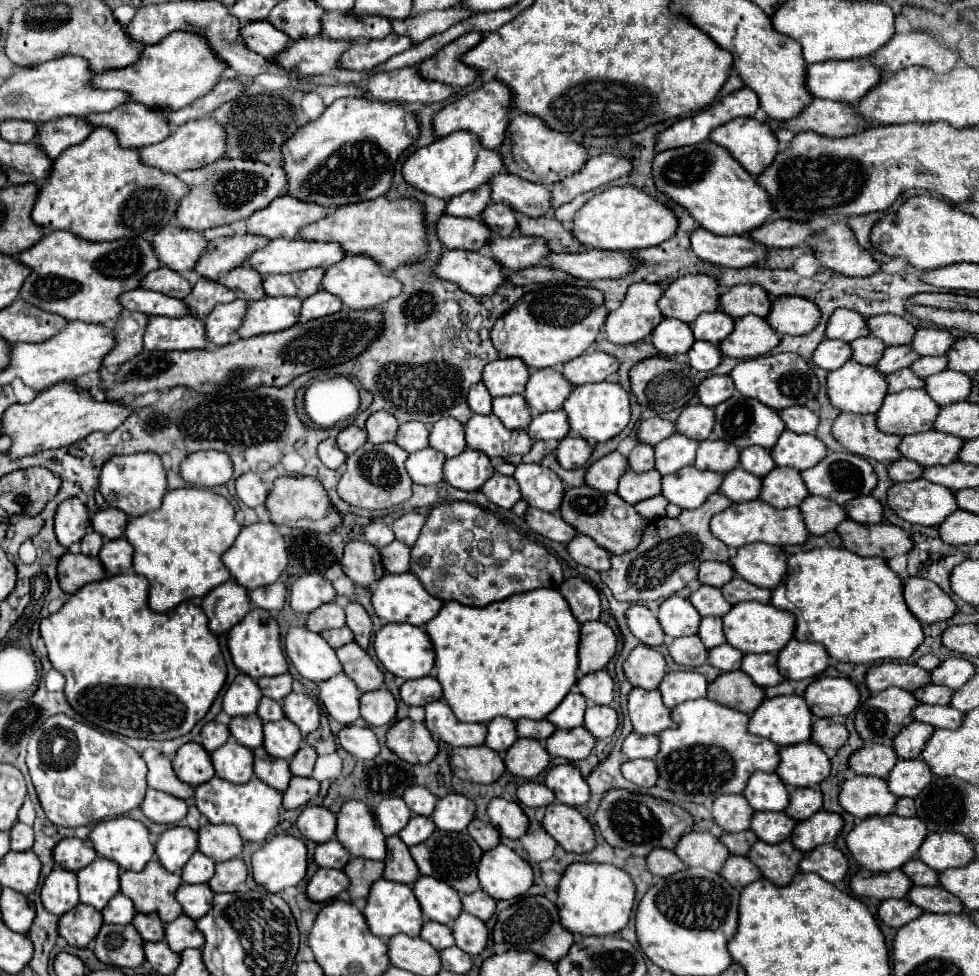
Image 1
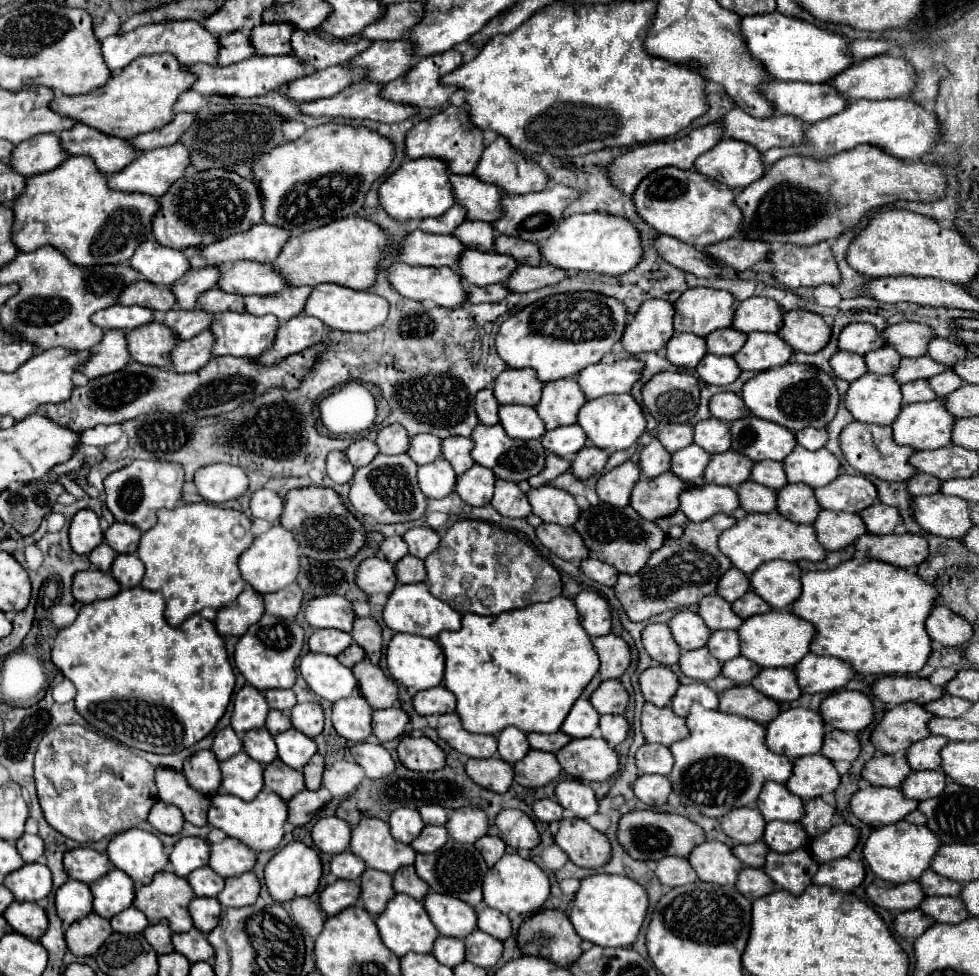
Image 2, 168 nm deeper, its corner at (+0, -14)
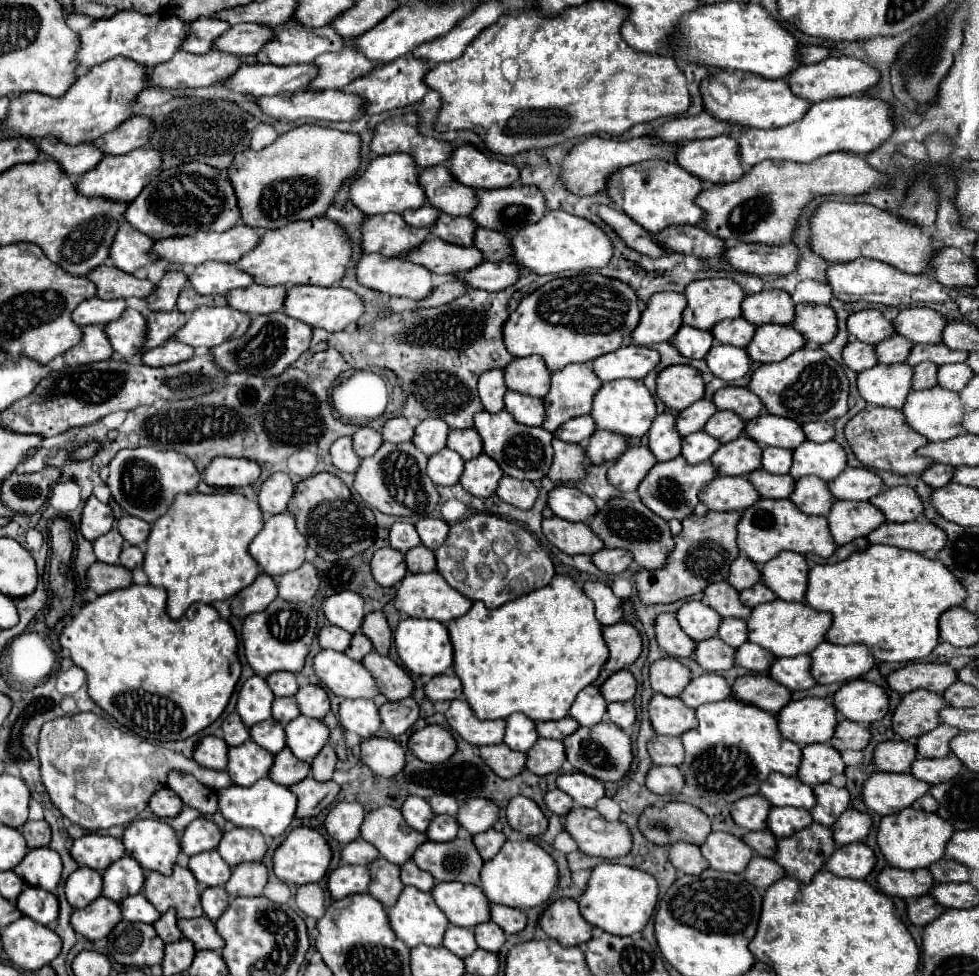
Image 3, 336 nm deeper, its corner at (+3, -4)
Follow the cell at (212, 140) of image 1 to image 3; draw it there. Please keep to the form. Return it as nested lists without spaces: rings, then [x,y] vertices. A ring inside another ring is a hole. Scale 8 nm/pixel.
[[[137,148],[121,156],[105,156],[105,162],[101,162],[97,168],[89,170],[87,174],[83,174],[83,178],[77,180],[77,190],[85,196],[103,196],[119,202],[131,202],[149,184],[151,176],[161,168],[161,162],[161,152],[153,148]]]

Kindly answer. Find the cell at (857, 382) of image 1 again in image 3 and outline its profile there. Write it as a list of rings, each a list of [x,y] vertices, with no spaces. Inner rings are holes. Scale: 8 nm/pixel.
[[[875,364],[857,374],[859,396],[871,406],[903,408],[909,394],[913,368],[903,364]]]

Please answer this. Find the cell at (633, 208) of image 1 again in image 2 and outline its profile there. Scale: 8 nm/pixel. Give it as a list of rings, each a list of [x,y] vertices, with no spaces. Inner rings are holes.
[[[590,212],[590,214],[572,214],[564,218],[556,232],[546,242],[540,244],[540,254],[544,256],[546,264],[552,264],[562,270],[620,276],[640,262],[642,248],[640,234],[626,218]]]

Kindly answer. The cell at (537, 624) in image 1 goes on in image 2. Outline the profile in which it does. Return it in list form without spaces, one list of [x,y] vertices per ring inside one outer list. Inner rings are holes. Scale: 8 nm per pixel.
[[[556,596],[554,600],[550,602],[544,602],[544,604],[530,604],[522,610],[510,610],[510,612],[502,612],[498,616],[480,616],[480,614],[464,614],[462,616],[462,628],[458,632],[440,632],[438,636],[438,642],[444,650],[444,656],[446,656],[446,674],[444,674],[444,684],[446,688],[456,696],[458,700],[458,714],[462,718],[462,724],[466,726],[468,732],[478,732],[478,734],[498,734],[502,732],[506,726],[516,726],[524,732],[539,732],[539,733],[554,733],[560,730],[564,718],[568,716],[570,708],[574,706],[574,702],[578,700],[578,696],[582,694],[582,690],[588,686],[588,682],[594,678],[594,674],[598,672],[600,668],[600,660],[598,660],[598,654],[592,646],[592,640],[590,636],[586,636],[586,630],[582,626],[582,618],[580,618],[580,612],[574,604],[572,598],[566,598],[566,596]]]

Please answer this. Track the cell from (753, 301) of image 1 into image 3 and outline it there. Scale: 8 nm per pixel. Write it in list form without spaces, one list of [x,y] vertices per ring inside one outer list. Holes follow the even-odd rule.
[[[761,290],[757,294],[745,296],[743,304],[743,318],[755,326],[759,324],[789,324],[795,316],[795,306],[791,296],[783,290]]]

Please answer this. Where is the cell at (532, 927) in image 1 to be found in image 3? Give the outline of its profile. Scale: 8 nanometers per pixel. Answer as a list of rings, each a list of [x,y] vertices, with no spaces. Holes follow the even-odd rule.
[[[571,898],[555,900],[541,916],[539,928],[561,946],[581,946],[591,938],[591,926],[581,918],[579,906]]]

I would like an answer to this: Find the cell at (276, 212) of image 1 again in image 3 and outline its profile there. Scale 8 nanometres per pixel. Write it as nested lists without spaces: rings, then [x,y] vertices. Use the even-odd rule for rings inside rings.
[[[239,224],[233,226],[221,234],[217,232],[205,232],[205,234],[193,234],[193,236],[185,236],[185,238],[163,238],[157,240],[153,250],[165,258],[167,262],[177,262],[177,264],[201,264],[207,260],[219,260],[219,262],[237,262],[243,258],[243,254],[247,254],[249,250],[253,250],[259,244],[261,236],[257,234],[255,228],[247,226],[247,224]]]

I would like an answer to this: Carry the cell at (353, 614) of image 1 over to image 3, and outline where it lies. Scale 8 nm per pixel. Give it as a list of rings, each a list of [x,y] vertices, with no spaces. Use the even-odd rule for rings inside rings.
[[[369,612],[365,614],[363,622],[361,622],[361,632],[373,642],[373,650],[381,656],[389,654],[389,646],[391,646],[391,630],[387,626],[387,620],[383,616],[383,612]]]

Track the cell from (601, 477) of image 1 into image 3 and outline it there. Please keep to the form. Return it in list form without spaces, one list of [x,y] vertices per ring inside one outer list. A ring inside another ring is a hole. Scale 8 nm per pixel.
[[[633,446],[623,452],[607,470],[607,480],[623,494],[635,492],[641,478],[645,478],[645,474],[653,468],[655,462],[657,460],[653,460],[653,454],[649,454],[645,446]]]

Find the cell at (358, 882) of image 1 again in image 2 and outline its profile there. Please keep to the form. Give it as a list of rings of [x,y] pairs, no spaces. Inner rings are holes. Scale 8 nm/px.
[[[366,868],[360,884],[362,884],[364,908],[372,916],[378,916],[380,912],[384,912],[388,900],[392,900],[392,896],[396,894],[392,888],[392,876],[386,872],[380,872],[380,870]]]

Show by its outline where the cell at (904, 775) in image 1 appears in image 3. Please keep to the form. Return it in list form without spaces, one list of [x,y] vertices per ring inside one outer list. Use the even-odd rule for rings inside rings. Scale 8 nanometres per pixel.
[[[945,756],[945,758],[935,758],[935,760],[917,758],[911,766],[911,774],[917,780],[923,780],[927,784],[939,784],[953,778],[959,772],[959,768],[961,768],[961,762],[955,756]]]

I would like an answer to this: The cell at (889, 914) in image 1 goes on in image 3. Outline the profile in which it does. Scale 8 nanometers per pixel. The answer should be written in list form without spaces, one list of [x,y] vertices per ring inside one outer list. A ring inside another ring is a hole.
[[[925,894],[913,902],[907,904],[907,916],[915,926],[925,926],[933,922],[945,908],[939,906],[931,894]]]

